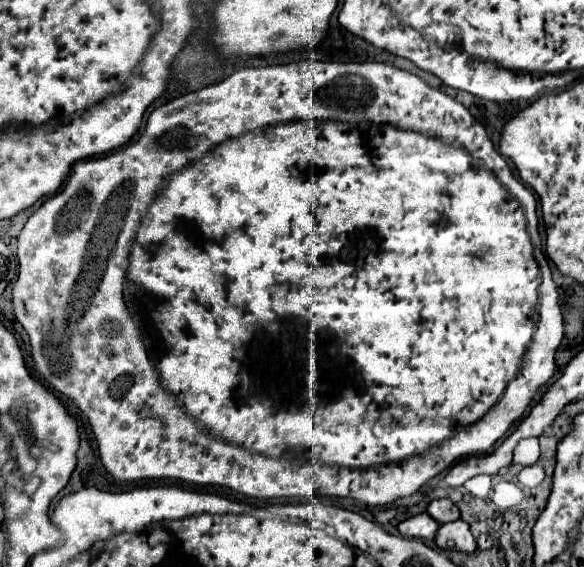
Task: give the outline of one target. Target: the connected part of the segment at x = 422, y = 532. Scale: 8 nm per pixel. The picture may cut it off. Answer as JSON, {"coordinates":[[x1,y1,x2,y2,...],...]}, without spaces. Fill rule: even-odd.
{"coordinates":[[420,513,416,517,410,517,398,525,400,535,404,537,418,537,418,539,434,539,440,523,434,521,428,513]]}

